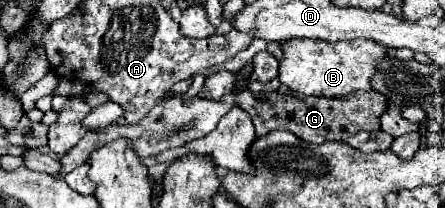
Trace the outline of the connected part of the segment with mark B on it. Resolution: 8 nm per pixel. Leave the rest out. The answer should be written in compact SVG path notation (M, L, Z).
M297 38L287 40L281 46L283 60L279 64L279 80L297 94L317 96L317 98L345 98L347 94L359 90L373 90L371 78L379 70L379 62L387 58L391 48L379 46L371 40L353 40L353 42L325 42Z

